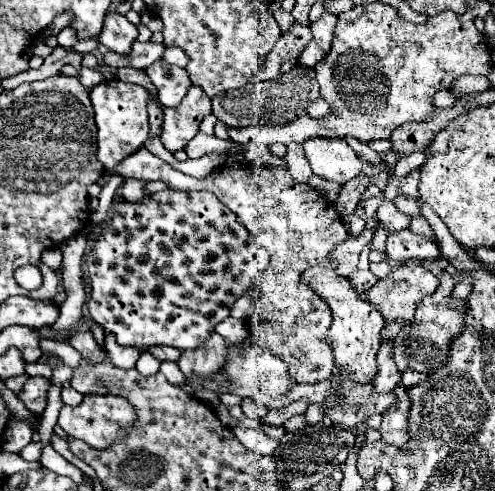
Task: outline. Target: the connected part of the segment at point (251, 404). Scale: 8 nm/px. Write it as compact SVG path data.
M243 398L241 408L243 408L243 414L245 414L247 418L257 420L257 422L261 422L263 416L267 416L267 412L269 412L269 408L267 408L265 404L255 402L255 400L251 400L251 398Z

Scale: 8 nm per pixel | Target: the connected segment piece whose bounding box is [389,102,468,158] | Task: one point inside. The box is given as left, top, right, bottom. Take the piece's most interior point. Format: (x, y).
(409, 138)

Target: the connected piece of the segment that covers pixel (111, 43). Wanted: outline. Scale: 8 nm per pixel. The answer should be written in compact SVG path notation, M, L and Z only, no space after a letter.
M107 12L103 22L103 32L99 34L99 42L117 54L127 54L131 50L131 42L137 38L137 28L119 12Z

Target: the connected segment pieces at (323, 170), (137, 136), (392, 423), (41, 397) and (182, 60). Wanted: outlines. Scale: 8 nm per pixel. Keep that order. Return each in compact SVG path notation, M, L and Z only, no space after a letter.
M307 140L303 142L305 156L313 168L313 174L333 180L339 186L353 180L361 172L361 160L355 150L343 140Z
M121 80L101 82L91 90L91 104L95 110L95 124L99 128L97 136L97 158L105 166L107 172L115 170L123 158L131 156L135 150L143 146L149 136L149 112L147 112L149 94L147 88L137 84L125 84Z
M397 386L393 390L397 402L383 412L381 424L381 440L393 446L403 446L407 440L407 414L409 414L409 396L405 386Z
M29 378L23 392L19 394L19 399L31 410L33 414L40 416L47 404L47 390L49 390L49 380L47 378Z
M165 48L163 60L173 66L181 66L181 68L187 66L187 56L183 56L183 50L179 50L179 48Z

